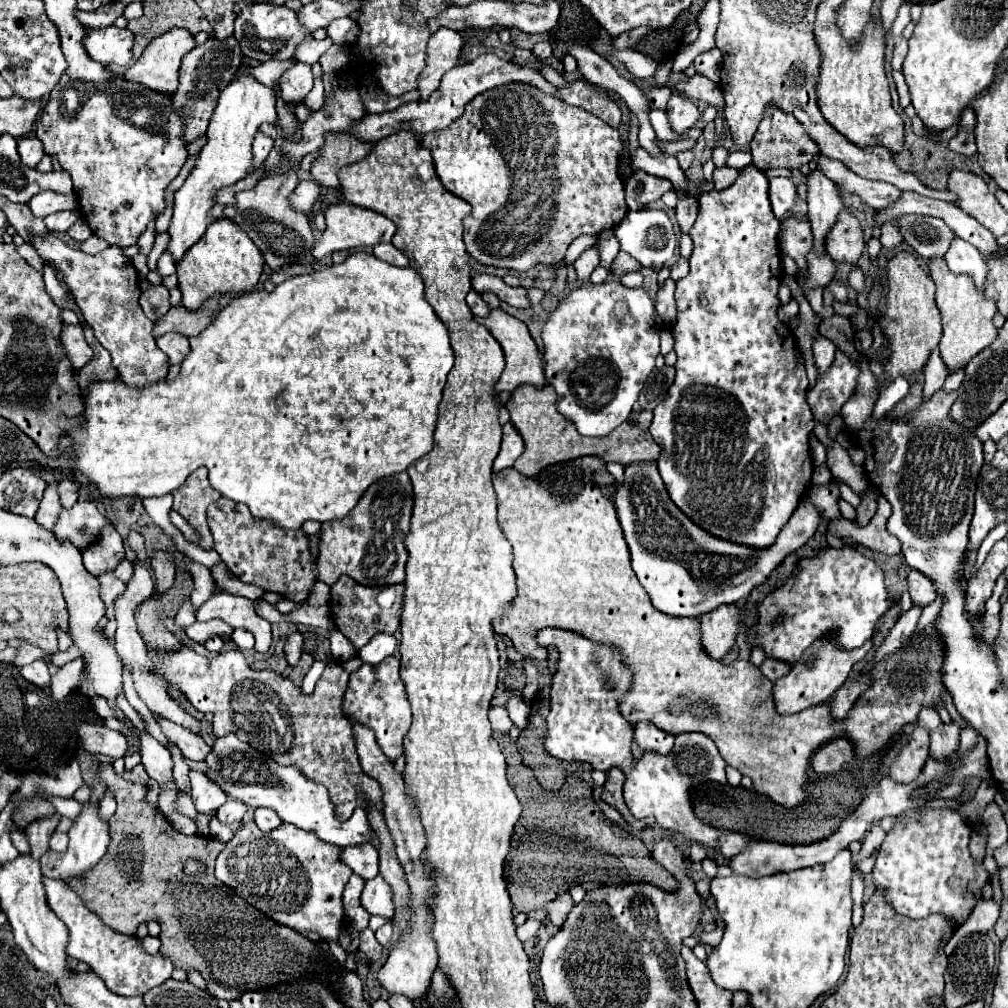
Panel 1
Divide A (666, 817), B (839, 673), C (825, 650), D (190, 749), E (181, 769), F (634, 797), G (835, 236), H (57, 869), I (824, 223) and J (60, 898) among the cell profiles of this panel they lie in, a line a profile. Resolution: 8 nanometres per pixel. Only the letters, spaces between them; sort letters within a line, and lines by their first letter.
A F
B C
D
E
G
H
I
J

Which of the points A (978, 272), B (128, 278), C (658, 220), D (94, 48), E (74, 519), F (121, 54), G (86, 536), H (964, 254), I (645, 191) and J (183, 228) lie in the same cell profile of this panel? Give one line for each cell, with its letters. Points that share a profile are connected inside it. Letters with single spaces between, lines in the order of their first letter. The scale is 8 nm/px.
A H
B
C
D F
E G
I
J

